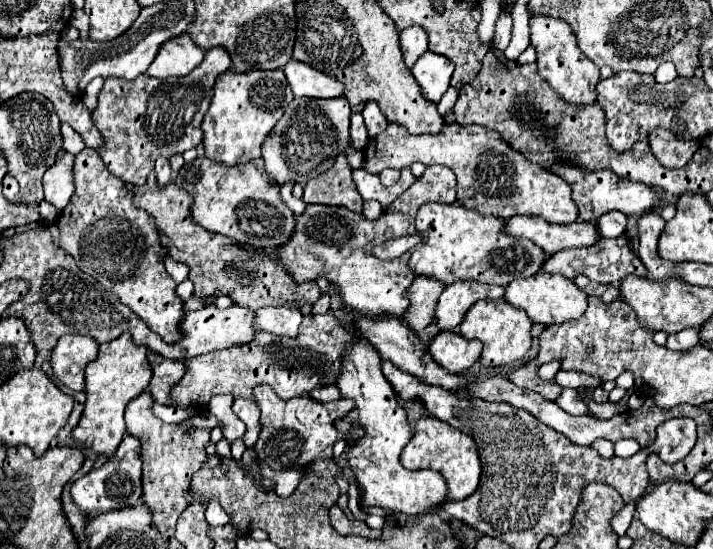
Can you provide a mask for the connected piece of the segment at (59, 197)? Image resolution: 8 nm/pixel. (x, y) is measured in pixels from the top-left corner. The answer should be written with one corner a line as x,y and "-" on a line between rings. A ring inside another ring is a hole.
63,152
61,158
57,160
57,164
51,166
43,178
45,200
51,202
59,210
63,210
69,204
69,200
75,192
73,162
75,162
75,156
69,152

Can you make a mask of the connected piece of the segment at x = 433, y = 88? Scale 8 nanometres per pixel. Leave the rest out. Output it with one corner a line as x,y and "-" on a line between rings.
425,52
415,62
415,68
413,68
413,76
415,76
417,84
421,86
423,98
433,104
437,104
441,100
441,96
445,94
445,90
449,88
451,74
453,74
451,60
437,56
433,52

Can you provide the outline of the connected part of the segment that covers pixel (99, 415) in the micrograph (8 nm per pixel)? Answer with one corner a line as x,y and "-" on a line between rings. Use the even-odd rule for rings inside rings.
129,332
115,338
113,342
99,346
99,358
93,364
89,364
85,370
87,402
81,420
73,430
73,436
85,448
91,448
93,452
107,454
107,456
113,456
113,452
117,450
125,434
125,420
123,420
125,406
129,400
139,396
151,380
147,350
149,348
145,344
135,344

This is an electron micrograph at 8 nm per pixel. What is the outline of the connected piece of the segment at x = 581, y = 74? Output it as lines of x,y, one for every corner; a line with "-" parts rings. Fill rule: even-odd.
531,16
529,26
531,44
537,50
537,66
543,80
547,80
551,88
571,104
593,104
597,100
595,86
599,82
599,68
579,50
571,26
565,20
551,16

